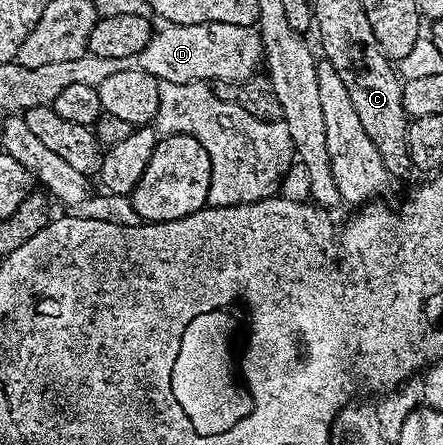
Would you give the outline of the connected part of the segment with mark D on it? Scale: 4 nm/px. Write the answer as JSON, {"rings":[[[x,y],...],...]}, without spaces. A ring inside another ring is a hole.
{"rings":[[[213,22],[213,23],[198,23],[197,25],[181,25],[180,23],[174,25],[163,25],[163,28],[156,30],[151,36],[151,40],[145,45],[145,49],[141,49],[141,53],[136,55],[133,63],[134,66],[138,67],[140,71],[154,75],[156,79],[165,83],[197,83],[215,80],[225,80],[233,81],[234,83],[240,83],[241,81],[249,80],[254,78],[254,75],[258,72],[257,67],[260,68],[263,59],[263,45],[261,41],[261,36],[258,30],[251,26],[250,24],[242,23],[223,23],[223,22]]]}

